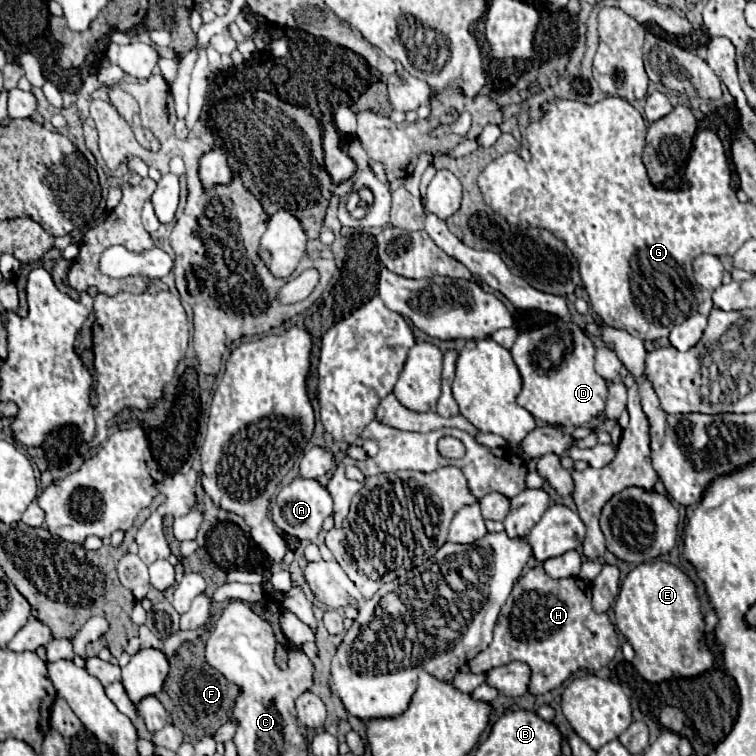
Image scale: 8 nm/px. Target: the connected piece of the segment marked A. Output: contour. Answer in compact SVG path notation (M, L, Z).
M297 476L291 484L287 484L279 490L271 512L273 512L273 522L279 530L283 530L285 534L295 536L299 540L313 540L319 534L323 520L327 516L331 516L333 502L331 502L327 488L321 486L317 480L307 480L303 476Z

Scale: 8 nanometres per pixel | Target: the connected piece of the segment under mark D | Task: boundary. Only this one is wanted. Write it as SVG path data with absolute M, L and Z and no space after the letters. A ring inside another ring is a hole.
M559 318L547 326L521 332L511 348L511 356L523 378L523 390L517 396L517 402L525 410L529 410L537 420L543 420L551 426L577 428L597 416L603 416L603 408L607 406L607 382L595 372L595 346L591 338L571 320Z

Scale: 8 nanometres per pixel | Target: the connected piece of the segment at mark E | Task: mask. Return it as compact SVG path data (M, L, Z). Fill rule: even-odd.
M661 560L639 564L623 580L619 598L615 602L615 622L617 628L627 636L629 644L635 648L633 666L645 680L663 682L669 678L691 678L707 672L713 666L713 652L701 642L705 632L705 618L701 610L701 600L695 592L697 586L681 568Z

